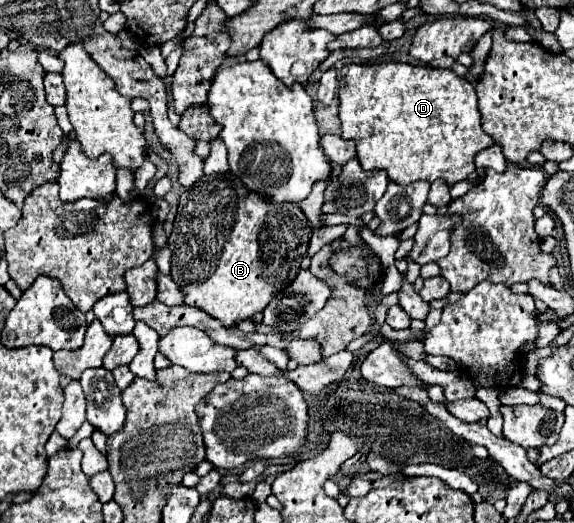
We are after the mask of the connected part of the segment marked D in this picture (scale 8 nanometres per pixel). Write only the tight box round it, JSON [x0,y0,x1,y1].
[340,62,494,186]

